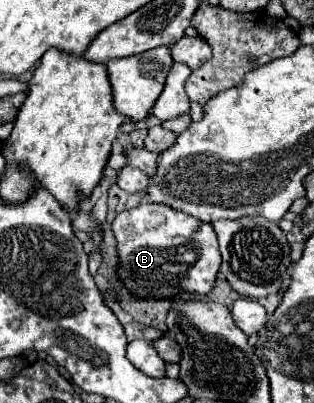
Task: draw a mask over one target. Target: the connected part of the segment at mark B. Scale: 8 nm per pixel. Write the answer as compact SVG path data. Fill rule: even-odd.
M141 203L115 217L113 235L119 259L117 277L133 297L173 301L183 295L195 295L195 299L207 299L213 291L221 269L221 253L209 223L195 221L191 215L167 205Z

